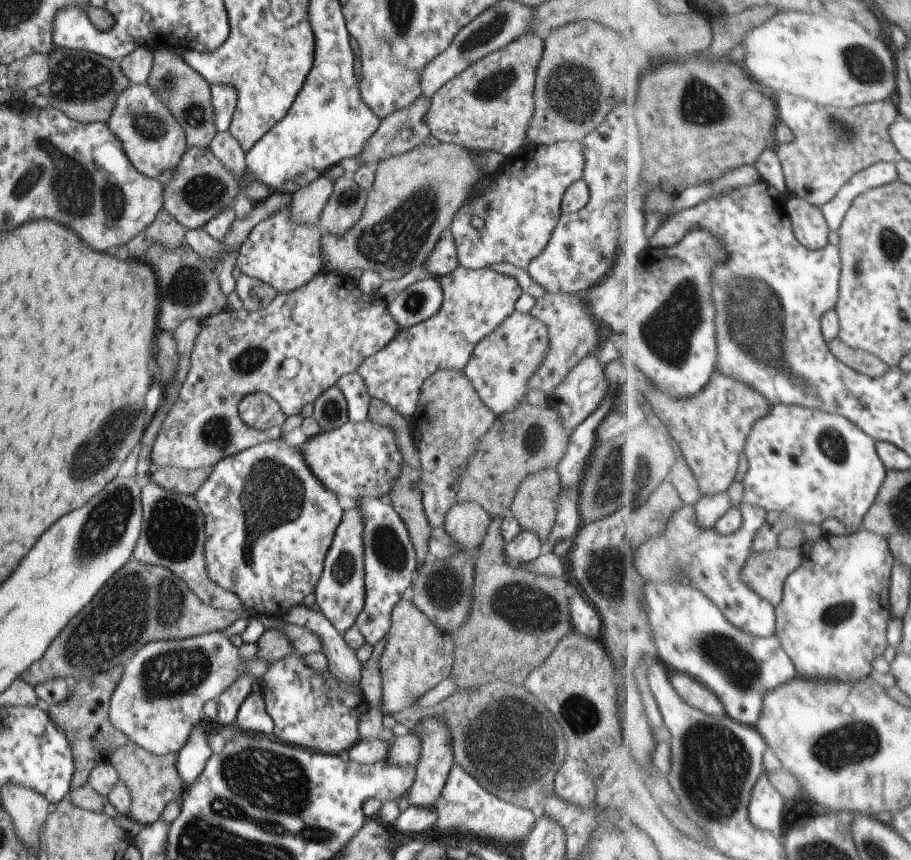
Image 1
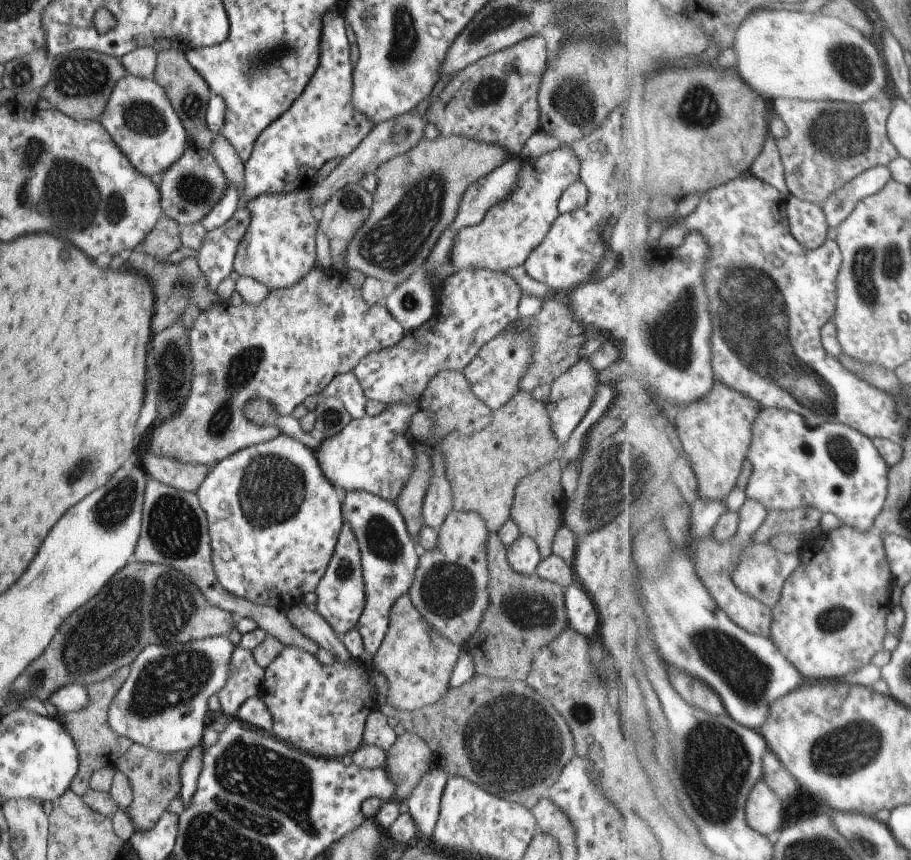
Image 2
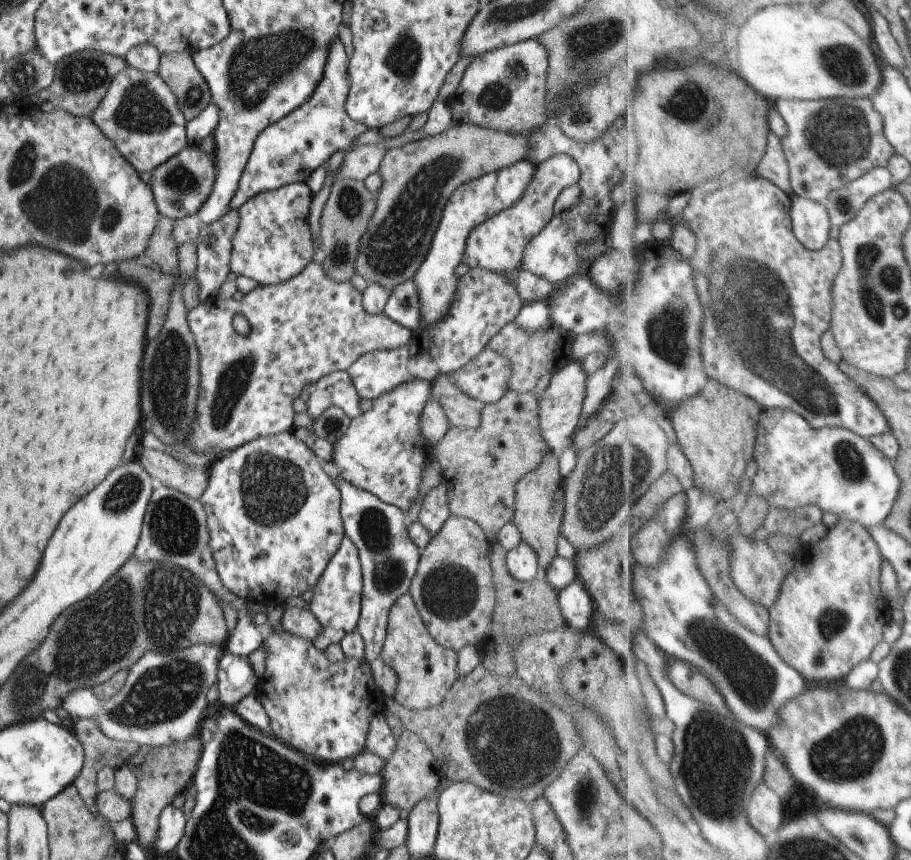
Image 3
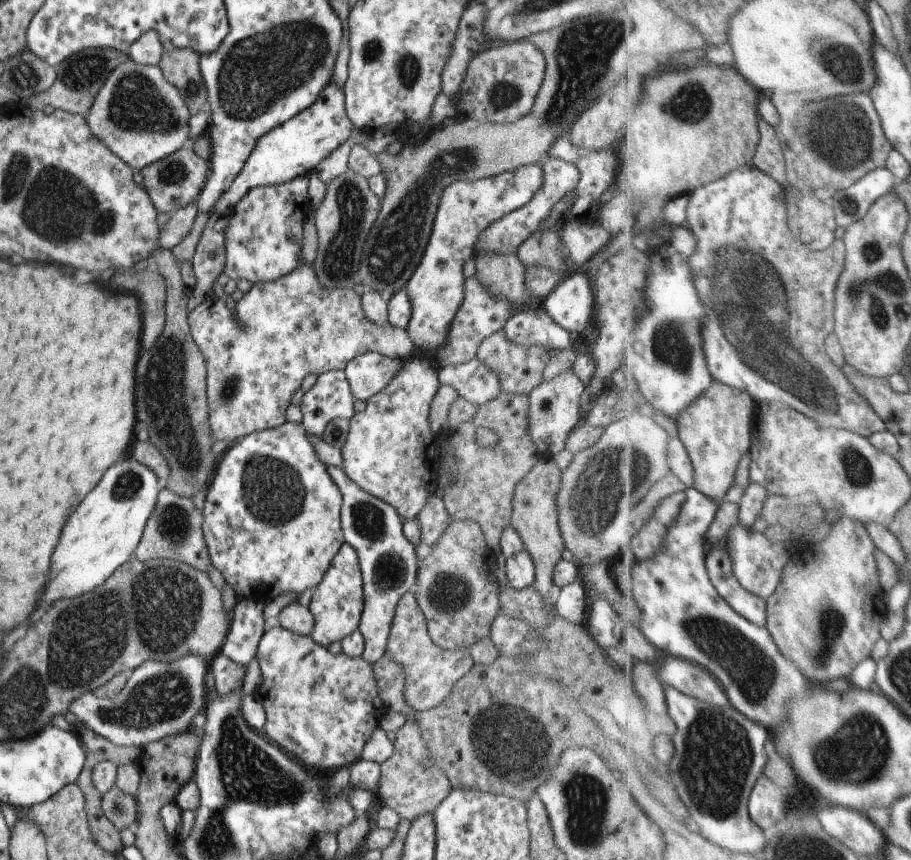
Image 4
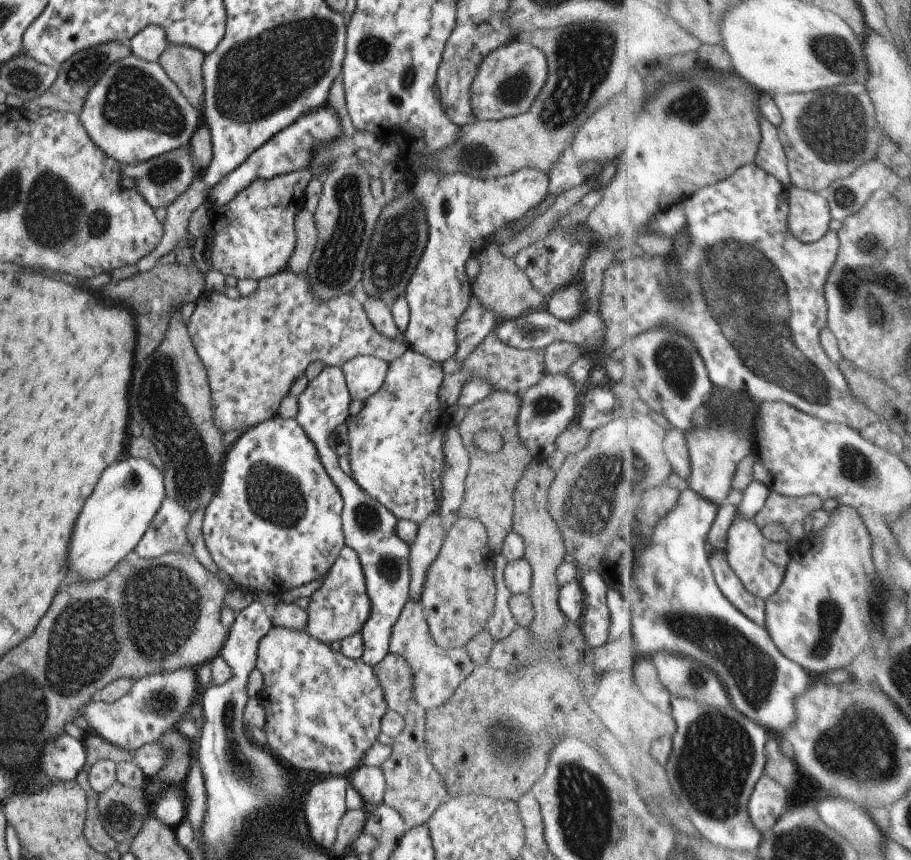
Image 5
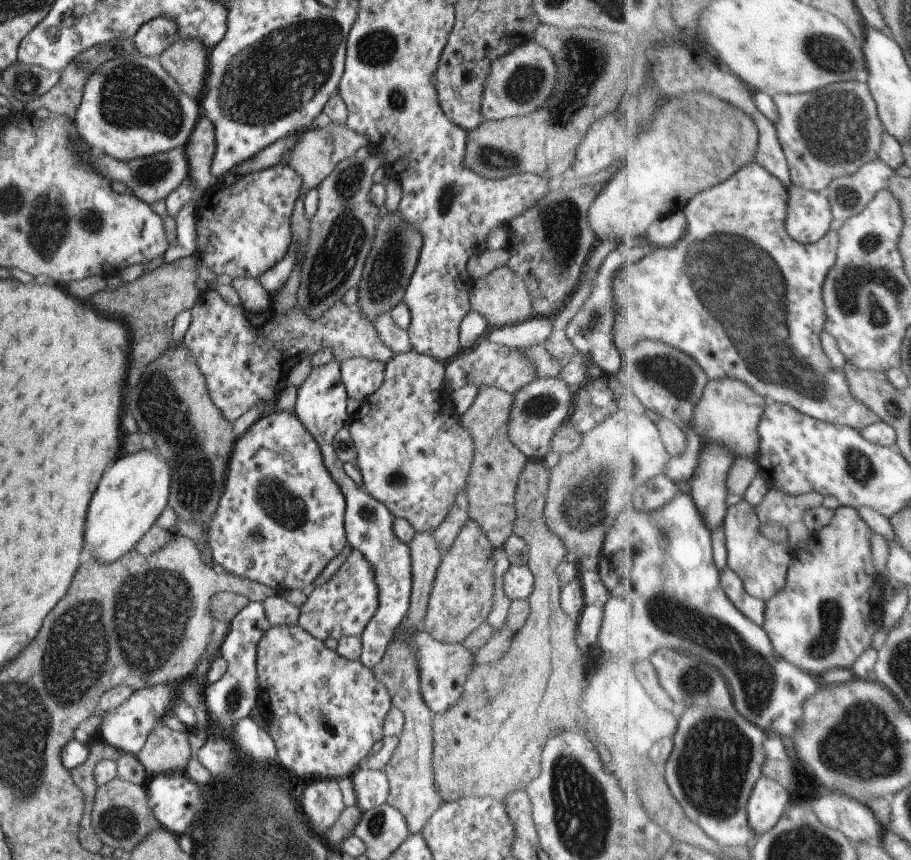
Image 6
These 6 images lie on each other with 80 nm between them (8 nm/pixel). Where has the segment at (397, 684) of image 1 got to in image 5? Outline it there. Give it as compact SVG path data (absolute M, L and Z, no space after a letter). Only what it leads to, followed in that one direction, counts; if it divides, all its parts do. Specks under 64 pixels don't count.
M411 597L403 603L395 624L391 626L388 652L399 655L408 664L412 674L412 699L423 710L436 709L445 703L474 669L473 661L463 648L442 649L434 643L421 605Z

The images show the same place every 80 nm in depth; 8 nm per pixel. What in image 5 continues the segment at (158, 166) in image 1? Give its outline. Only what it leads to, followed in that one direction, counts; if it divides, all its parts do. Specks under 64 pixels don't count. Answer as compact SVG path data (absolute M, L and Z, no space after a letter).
M133 55L116 59L104 70L98 81L88 90L78 117L91 142L123 165L134 165L188 146L192 134L201 122L200 110L187 102L158 62L147 62Z

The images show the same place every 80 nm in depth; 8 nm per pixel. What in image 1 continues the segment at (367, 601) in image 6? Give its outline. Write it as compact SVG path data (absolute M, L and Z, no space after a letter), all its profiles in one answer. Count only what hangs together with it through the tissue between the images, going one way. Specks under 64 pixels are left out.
M354 505L342 511L333 538L324 556L323 568L314 588L315 608L342 634L354 624L364 603L364 554L362 549L363 519Z

